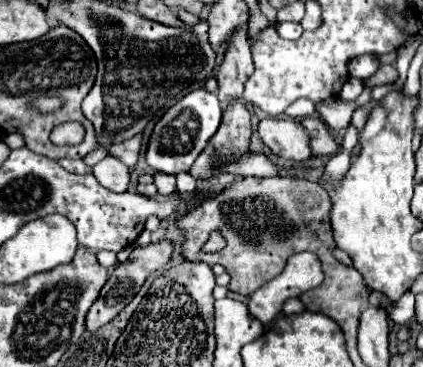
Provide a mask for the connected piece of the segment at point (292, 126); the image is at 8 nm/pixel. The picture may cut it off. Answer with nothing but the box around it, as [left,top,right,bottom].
[258,119,314,167]

